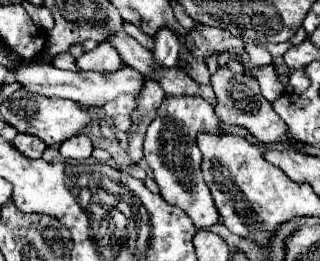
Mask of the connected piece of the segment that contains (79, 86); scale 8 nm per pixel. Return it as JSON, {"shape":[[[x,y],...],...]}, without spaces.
{"shape":[[[30,64],[30,66],[18,66],[18,76],[16,82],[20,82],[26,90],[38,92],[44,96],[58,96],[58,98],[70,98],[76,100],[88,108],[92,106],[104,106],[112,100],[116,100],[120,94],[130,94],[138,96],[140,90],[144,88],[144,76],[130,66],[124,66],[122,70],[114,74],[100,74],[100,72],[66,72],[58,70],[52,64]]]}

